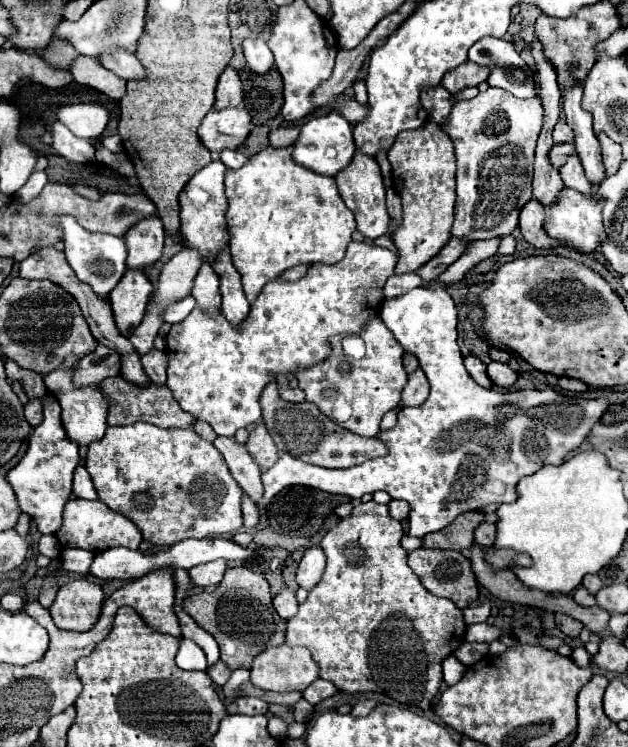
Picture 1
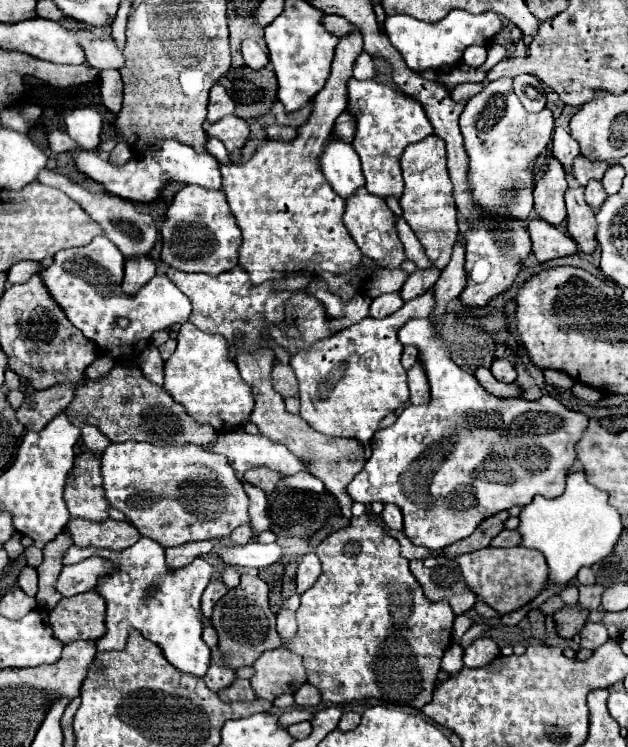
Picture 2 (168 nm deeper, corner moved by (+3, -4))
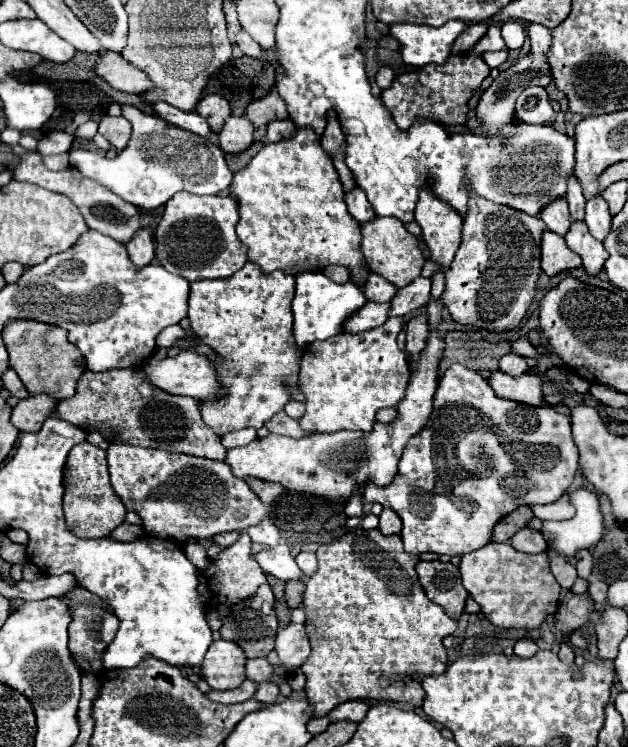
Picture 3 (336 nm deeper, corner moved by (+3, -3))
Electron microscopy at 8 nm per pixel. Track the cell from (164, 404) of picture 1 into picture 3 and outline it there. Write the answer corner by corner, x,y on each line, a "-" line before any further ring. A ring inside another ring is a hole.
140,367
112,369
104,373
84,371
78,379
76,395
60,401
56,415
86,433
100,433
108,443
144,445
216,461
226,459
226,449
220,443
220,437
200,419
198,401
160,391

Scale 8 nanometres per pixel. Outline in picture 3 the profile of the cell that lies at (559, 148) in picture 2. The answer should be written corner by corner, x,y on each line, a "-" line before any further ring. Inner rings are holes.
570,177
570,181
568,181
566,201
568,201
568,207
570,207
572,219
574,221
584,221
584,205
586,205
586,199
582,195
582,189
580,189
580,183
578,183
576,177

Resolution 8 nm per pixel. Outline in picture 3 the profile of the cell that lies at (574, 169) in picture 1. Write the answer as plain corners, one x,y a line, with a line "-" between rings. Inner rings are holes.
572,221
572,227
570,227
570,231
568,231
568,235
564,239
566,239
566,245
576,255
582,257
582,265
584,265
588,275
598,275
602,271
602,267
604,267
604,263
608,259
608,253
604,249
604,245
598,243
590,235
590,231
588,231
588,227
584,223

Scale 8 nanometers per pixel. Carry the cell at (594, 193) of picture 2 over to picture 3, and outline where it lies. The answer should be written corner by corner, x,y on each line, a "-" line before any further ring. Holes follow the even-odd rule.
594,197
586,201
586,217
584,217
590,233
598,239
604,241
610,227
612,227
612,217
608,213
608,205
604,203
602,197

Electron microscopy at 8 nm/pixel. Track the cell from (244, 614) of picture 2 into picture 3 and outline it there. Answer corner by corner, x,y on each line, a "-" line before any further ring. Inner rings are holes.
264,583
252,599
242,601
230,609
230,617
222,625
220,635
222,635
222,639
238,643
244,649
246,657
252,659
252,657
266,657
274,649
276,629
278,629
278,619
274,613
274,595
272,595
270,585

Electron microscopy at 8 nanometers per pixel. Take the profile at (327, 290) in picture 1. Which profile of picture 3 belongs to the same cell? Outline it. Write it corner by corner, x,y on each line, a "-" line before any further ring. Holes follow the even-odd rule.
180,351
178,357
166,357
162,361
156,361
154,357
150,357
146,363
144,363
144,373
148,375
148,379
160,387
162,391
166,393
172,393
172,395
188,395
188,397
194,397
198,401
204,401
204,399
216,399
222,397
224,391
220,391
222,387
218,385
218,379
216,379
216,369
212,367
214,363
200,355
200,353
194,353
194,351

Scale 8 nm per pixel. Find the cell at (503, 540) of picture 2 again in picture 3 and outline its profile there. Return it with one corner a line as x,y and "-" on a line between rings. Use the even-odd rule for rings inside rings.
524,527
522,531
518,531
510,539
510,543
516,551
522,551
522,553
542,553
548,549
548,543
542,537
542,533
536,529
530,529
530,527

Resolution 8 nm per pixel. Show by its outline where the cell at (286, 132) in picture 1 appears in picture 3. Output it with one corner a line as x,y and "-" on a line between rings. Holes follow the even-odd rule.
276,119
268,125
268,141
278,143
282,139
292,139
296,135
296,125
292,119

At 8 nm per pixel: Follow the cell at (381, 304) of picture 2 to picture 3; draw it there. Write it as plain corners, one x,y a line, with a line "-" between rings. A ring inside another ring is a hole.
366,301
364,307
360,307
356,313
352,313
344,321
342,331
348,331
348,333
354,335
354,333
360,333
360,331
368,331
368,329
374,329
374,327
380,327
388,319
388,309
390,309
390,303

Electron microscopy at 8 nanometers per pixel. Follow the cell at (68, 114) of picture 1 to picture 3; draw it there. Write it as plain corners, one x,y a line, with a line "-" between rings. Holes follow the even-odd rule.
88,121
88,123
84,123
84,125
80,125
80,127
76,129
76,137
92,139
92,137
96,135
96,131
98,131
98,123
96,123
96,121

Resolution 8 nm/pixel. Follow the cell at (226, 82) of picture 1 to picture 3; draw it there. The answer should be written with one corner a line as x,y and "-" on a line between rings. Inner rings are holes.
206,95
204,99
198,101
196,113
200,113
208,121
208,125
212,127
212,133
220,133
224,121
230,117
230,105
220,95

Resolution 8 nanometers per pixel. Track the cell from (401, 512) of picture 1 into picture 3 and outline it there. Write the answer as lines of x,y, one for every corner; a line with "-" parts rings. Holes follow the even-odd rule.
384,509
382,515
380,515
380,525
378,529
384,533
384,535
400,535
402,531
402,521
400,517
392,511
392,509

